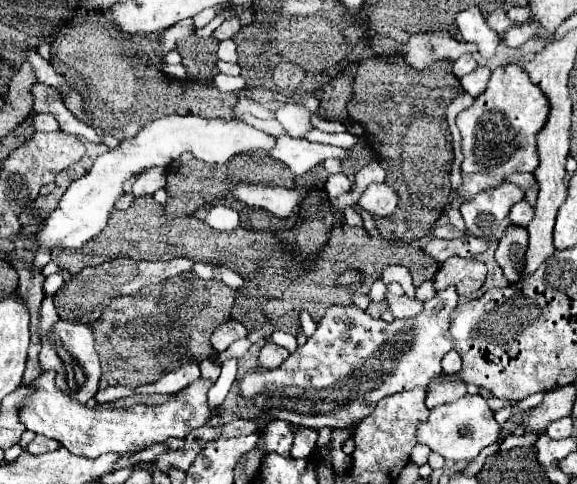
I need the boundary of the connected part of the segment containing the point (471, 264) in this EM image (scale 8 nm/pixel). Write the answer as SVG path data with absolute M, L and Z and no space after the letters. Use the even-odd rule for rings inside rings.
M451 256L445 264L439 266L435 276L435 290L443 290L449 284L457 286L461 296L477 292L485 284L487 266L477 258L457 258Z

